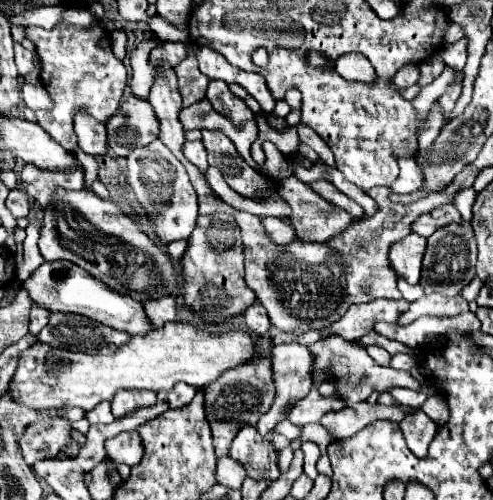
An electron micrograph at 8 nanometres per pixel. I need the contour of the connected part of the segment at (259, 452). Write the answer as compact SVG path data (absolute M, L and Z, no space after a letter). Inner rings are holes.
M245 425L233 445L231 445L231 457L245 465L247 475L253 479L271 479L275 481L279 477L277 471L277 450L263 441L263 437L257 433L255 427Z

